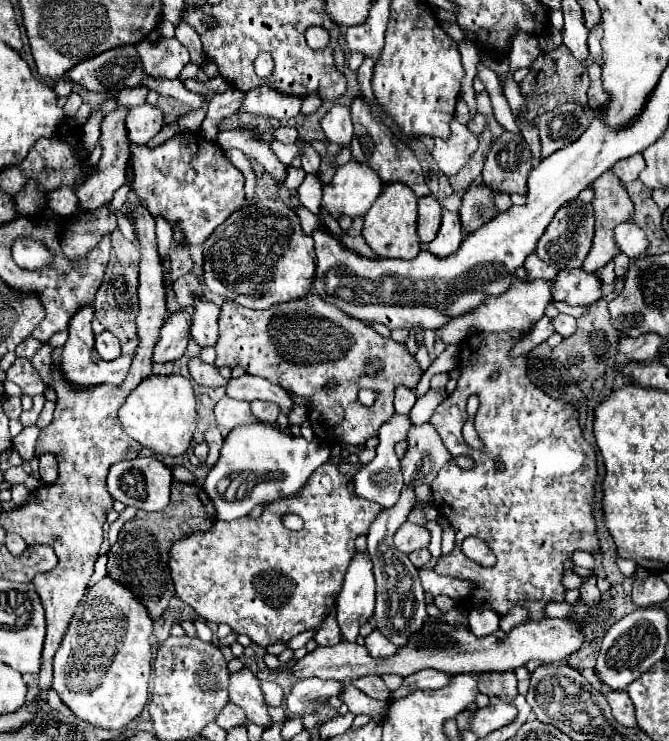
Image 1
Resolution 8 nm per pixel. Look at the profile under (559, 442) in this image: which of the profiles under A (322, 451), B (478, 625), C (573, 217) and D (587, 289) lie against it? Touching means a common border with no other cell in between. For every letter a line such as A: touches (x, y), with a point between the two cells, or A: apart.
A: apart
B: touches (485, 608)
C: apart
D: apart

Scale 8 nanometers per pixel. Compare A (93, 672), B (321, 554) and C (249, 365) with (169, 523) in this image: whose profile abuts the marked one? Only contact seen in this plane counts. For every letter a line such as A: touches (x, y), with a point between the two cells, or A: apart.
A: touches (133, 595)
B: touches (170, 551)
C: apart

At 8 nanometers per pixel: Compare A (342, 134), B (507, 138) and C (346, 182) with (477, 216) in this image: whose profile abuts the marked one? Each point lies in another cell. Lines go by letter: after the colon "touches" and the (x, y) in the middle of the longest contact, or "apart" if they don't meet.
A: apart
B: touches (489, 186)
C: apart

